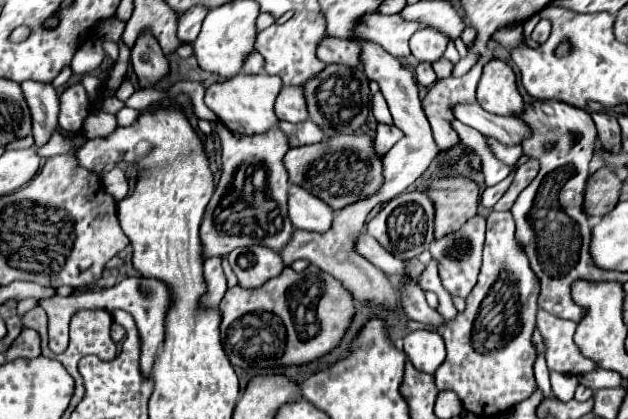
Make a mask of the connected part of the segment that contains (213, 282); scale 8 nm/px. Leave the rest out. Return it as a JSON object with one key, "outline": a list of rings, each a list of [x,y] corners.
{"outline":[[[209,258],[209,260],[205,260],[203,276],[205,276],[207,290],[201,296],[199,306],[203,310],[217,308],[219,302],[221,302],[221,298],[223,298],[223,294],[225,294],[225,290],[227,290],[227,280],[225,280],[225,274],[223,274],[223,268],[221,268],[221,258]]]}

